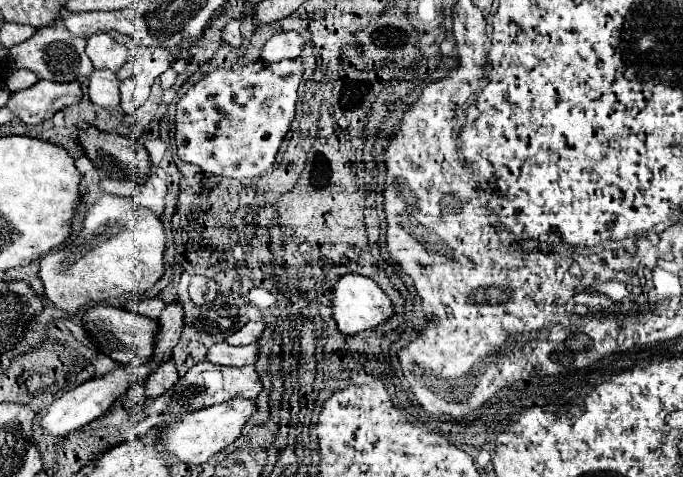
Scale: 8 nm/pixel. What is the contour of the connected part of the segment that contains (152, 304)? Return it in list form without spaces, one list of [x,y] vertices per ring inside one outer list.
[[[157,297],[153,299],[141,299],[141,301],[129,301],[129,303],[123,303],[123,307],[127,309],[133,309],[135,313],[141,313],[141,315],[147,315],[151,319],[157,319],[157,315],[163,311],[165,303]]]

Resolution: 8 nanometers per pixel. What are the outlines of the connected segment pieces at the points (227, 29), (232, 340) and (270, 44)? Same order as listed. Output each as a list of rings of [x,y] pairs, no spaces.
[[[229,19],[229,23],[223,27],[221,31],[221,37],[223,41],[227,41],[229,45],[233,47],[239,47],[241,45],[241,33],[239,33],[239,21],[237,19]]]
[[[249,321],[249,323],[245,323],[243,329],[231,333],[231,337],[227,335],[225,337],[225,343],[229,343],[229,345],[247,345],[247,343],[253,343],[263,333],[263,329],[265,329],[263,323]]]
[[[281,31],[275,33],[263,47],[261,47],[261,61],[281,61],[281,59],[295,59],[301,55],[303,39],[295,31]]]

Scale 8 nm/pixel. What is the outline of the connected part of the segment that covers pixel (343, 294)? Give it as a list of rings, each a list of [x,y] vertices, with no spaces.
[[[349,273],[339,277],[337,283],[331,287],[331,315],[341,333],[359,333],[377,327],[379,323],[389,319],[393,315],[393,305],[373,279]]]

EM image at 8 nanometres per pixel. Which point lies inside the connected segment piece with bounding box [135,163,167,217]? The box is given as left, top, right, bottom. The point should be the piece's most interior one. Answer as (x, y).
(150, 194)

